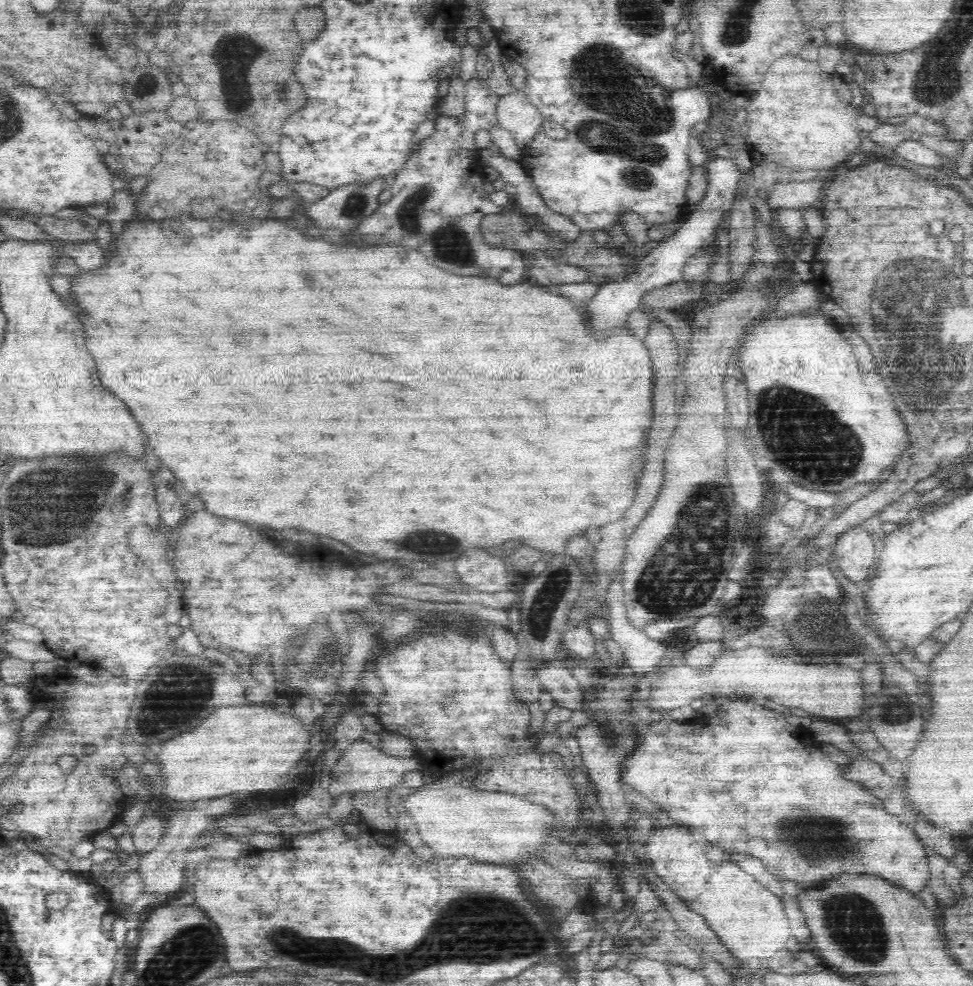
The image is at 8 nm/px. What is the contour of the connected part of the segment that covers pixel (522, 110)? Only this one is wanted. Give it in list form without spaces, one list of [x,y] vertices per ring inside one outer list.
[[[521,89],[499,95],[494,114],[498,127],[507,130],[521,150],[530,144],[536,130],[541,131],[544,120]]]

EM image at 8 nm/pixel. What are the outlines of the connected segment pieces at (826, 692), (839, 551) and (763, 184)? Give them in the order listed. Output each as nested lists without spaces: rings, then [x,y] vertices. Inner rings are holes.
[[[744,648],[739,651],[724,652],[718,654],[715,665],[710,670],[699,671],[687,665],[673,666],[672,670],[664,672],[660,679],[657,679],[650,689],[650,694],[644,696],[646,707],[651,711],[672,711],[687,705],[696,700],[704,692],[720,692],[720,694],[730,694],[734,690],[744,690],[744,692],[760,692],[764,696],[770,696],[778,702],[781,708],[790,708],[796,712],[812,715],[813,717],[838,719],[858,715],[861,710],[862,687],[860,687],[860,672],[837,664],[826,666],[802,666],[802,664],[792,664],[786,658],[776,658],[766,650],[760,648]]]
[[[852,524],[844,532],[840,532],[836,536],[836,540],[834,540],[834,545],[832,546],[832,556],[840,573],[843,573],[854,582],[868,578],[870,576],[870,568],[876,562],[875,554],[877,553],[877,548],[874,546],[874,543],[875,541],[872,535],[858,524]]]
[[[786,54],[786,58],[780,58],[778,62],[770,64],[768,72],[764,74],[762,82],[760,82],[760,90],[756,90],[756,94],[752,96],[750,104],[746,106],[746,112],[748,112],[748,118],[746,118],[746,128],[748,128],[748,136],[746,136],[746,148],[753,161],[753,168],[751,169],[754,175],[754,190],[758,192],[758,198],[767,198],[772,192],[772,186],[776,184],[785,184],[786,182],[805,182],[810,181],[814,176],[818,176],[819,170],[831,169],[835,167],[844,168],[845,166],[834,166],[836,162],[842,162],[846,160],[852,152],[858,150],[858,146],[862,144],[861,134],[863,131],[858,127],[856,123],[856,115],[854,114],[854,106],[850,102],[846,102],[844,98],[851,98],[850,86],[836,74],[826,74],[820,70],[820,66],[816,62],[808,62],[808,60],[802,60],[802,58],[794,58],[790,54]]]

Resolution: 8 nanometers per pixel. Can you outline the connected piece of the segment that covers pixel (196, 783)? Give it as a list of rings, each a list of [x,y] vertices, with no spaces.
[[[266,704],[252,706],[228,706],[210,714],[210,720],[200,728],[186,732],[174,742],[166,744],[158,758],[164,764],[164,778],[168,788],[164,790],[172,800],[198,800],[198,798],[218,798],[234,792],[256,792],[256,790],[276,790],[284,776],[294,770],[300,759],[307,757],[312,748],[312,732],[304,722],[298,720],[290,710],[278,712]]]

